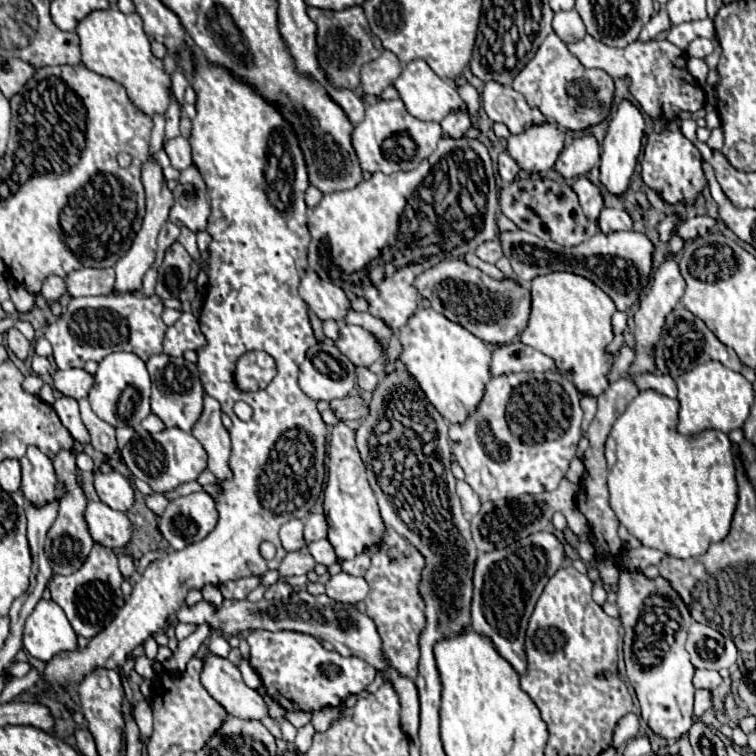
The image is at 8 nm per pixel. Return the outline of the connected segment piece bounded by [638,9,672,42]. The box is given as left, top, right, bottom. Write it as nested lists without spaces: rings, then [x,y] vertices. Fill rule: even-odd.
[[[661,9],[659,13],[652,17],[651,20],[645,24],[640,32],[640,42],[646,42],[656,37],[659,33],[670,29],[672,23],[665,10]]]

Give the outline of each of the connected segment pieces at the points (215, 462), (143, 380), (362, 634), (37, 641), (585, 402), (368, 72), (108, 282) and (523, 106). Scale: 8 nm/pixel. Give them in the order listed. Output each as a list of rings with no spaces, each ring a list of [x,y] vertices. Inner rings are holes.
[[[204,394],[204,406],[202,416],[198,418],[198,424],[192,428],[192,436],[204,446],[208,454],[208,468],[216,474],[216,478],[226,480],[232,478],[232,472],[228,468],[228,456],[230,456],[230,436],[220,420],[220,404],[212,396]]]
[[[114,352],[114,354],[106,356],[98,366],[98,372],[94,376],[94,386],[88,394],[88,400],[90,400],[90,406],[92,406],[94,414],[98,418],[106,420],[108,424],[112,424],[114,428],[118,428],[118,426],[136,428],[150,414],[150,376],[148,376],[146,364],[130,352]],[[128,386],[134,386],[134,406],[128,412],[128,416],[120,416],[118,400]]]
[[[306,590],[304,592],[292,592],[292,596],[284,602],[284,600],[260,600],[260,602],[248,602],[248,600],[240,600],[240,602],[232,602],[232,600],[224,600],[224,604],[220,608],[212,608],[208,602],[200,602],[192,608],[182,606],[176,612],[178,622],[188,622],[188,624],[202,624],[208,622],[210,628],[218,628],[222,634],[240,634],[240,632],[248,632],[248,630],[294,630],[294,632],[302,632],[302,634],[310,634],[318,640],[326,640],[330,642],[338,654],[342,656],[358,656],[362,660],[366,660],[370,666],[374,666],[380,674],[384,674],[384,678],[394,684],[394,690],[398,692],[400,698],[400,724],[404,732],[410,736],[414,736],[414,732],[418,732],[418,724],[420,724],[420,700],[418,700],[418,688],[416,684],[402,676],[398,670],[394,670],[386,660],[384,660],[384,652],[382,652],[382,638],[376,630],[376,624],[372,622],[372,618],[368,614],[362,614],[354,604],[342,604],[342,602],[334,602],[330,600],[326,594],[320,596],[312,596]]]
[[[40,600],[26,618],[22,644],[26,652],[42,662],[50,662],[62,652],[78,650],[78,634],[70,628],[66,614],[52,600]]]
[[[580,394],[580,404],[582,404],[582,410],[584,410],[582,430],[586,432],[586,430],[588,430],[588,424],[592,422],[592,418],[594,418],[594,414],[596,414],[596,398],[590,398],[590,396]]]
[[[384,50],[380,58],[376,58],[374,62],[368,62],[362,66],[360,70],[360,86],[366,94],[370,96],[378,96],[384,88],[388,88],[396,76],[402,72],[402,66],[400,66],[400,60]]]
[[[82,268],[64,278],[68,296],[98,296],[114,294],[114,268]]]
[[[486,82],[482,94],[482,108],[492,122],[502,122],[512,134],[522,132],[532,122],[546,120],[538,108],[530,108],[520,92],[498,82]]]

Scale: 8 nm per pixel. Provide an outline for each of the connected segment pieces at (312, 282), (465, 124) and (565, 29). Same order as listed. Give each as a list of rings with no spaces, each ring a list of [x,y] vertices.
[[[306,270],[298,288],[302,300],[310,306],[312,312],[320,316],[320,320],[336,320],[342,322],[350,302],[342,288],[330,284],[330,280],[322,280],[316,272]]]
[[[458,110],[458,112],[450,112],[450,116],[446,116],[440,126],[442,126],[442,132],[444,136],[452,136],[452,138],[460,138],[464,136],[464,132],[470,128],[470,114],[468,110]]]
[[[576,10],[554,14],[552,28],[568,44],[572,44],[574,40],[582,40],[582,36],[586,36],[586,26],[582,24],[582,18]]]

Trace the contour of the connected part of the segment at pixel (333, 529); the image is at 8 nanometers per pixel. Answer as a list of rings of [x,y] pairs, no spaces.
[[[344,422],[334,424],[328,448],[328,482],[324,488],[324,514],[328,522],[328,540],[340,560],[354,558],[364,548],[378,546],[384,538],[384,522],[376,504],[376,496],[366,480],[366,466],[354,444],[354,430]]]

